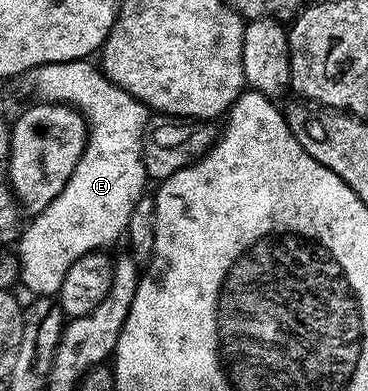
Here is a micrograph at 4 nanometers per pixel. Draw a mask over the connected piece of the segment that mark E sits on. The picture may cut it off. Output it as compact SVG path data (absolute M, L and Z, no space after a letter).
M81 58L80 60L72 60L71 62L50 62L47 66L39 66L33 71L34 86L39 101L48 104L65 104L74 107L83 118L86 119L86 129L88 131L86 136L86 147L80 156L80 160L76 164L76 168L72 172L72 176L68 180L68 184L64 184L64 188L60 192L60 196L56 196L52 200L52 204L48 204L48 208L44 208L40 214L33 215L34 222L23 229L17 243L18 249L18 270L22 273L22 282L31 290L31 295L34 296L54 296L57 295L59 288L64 284L64 276L68 272L68 268L72 268L72 264L76 264L76 260L80 260L80 256L90 254L94 250L102 250L106 248L109 242L114 242L117 238L121 239L128 228L128 220L132 220L132 208L136 208L136 204L147 193L146 185L148 179L146 176L146 169L144 168L144 160L142 159L142 137L146 134L149 120L152 117L151 111L144 105L143 102L138 102L128 92L124 92L119 86L114 85L97 65L93 66L93 61Z

